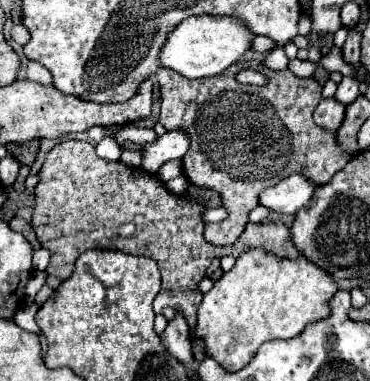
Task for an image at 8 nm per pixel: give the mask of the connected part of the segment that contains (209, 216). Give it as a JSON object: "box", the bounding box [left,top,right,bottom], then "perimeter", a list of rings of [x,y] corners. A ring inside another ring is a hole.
{"box":[203,206,227,224],"perimeter":[[[207,206],[205,208],[205,212],[203,212],[203,222],[205,224],[213,224],[213,222],[221,222],[223,218],[227,216],[227,210],[225,208],[211,208],[211,206]]]}

